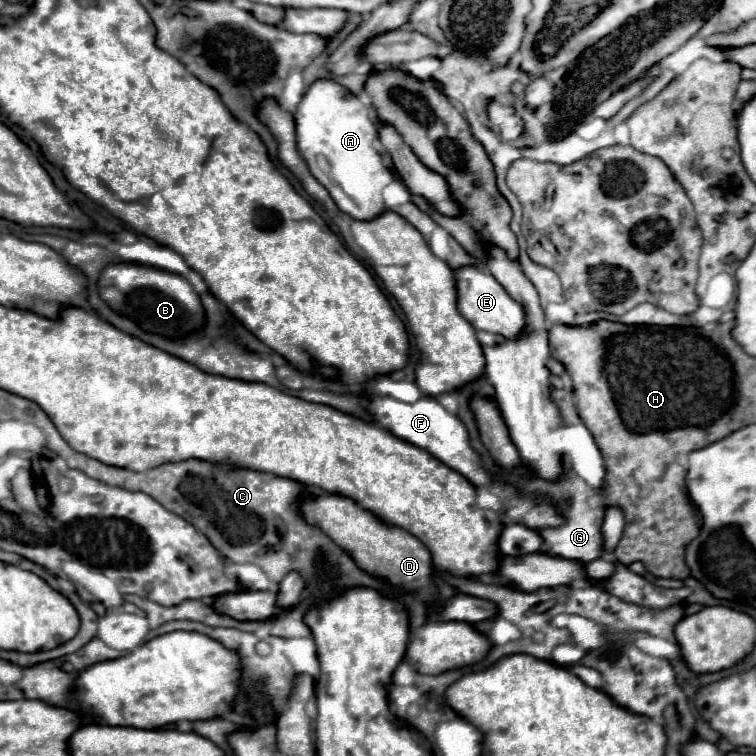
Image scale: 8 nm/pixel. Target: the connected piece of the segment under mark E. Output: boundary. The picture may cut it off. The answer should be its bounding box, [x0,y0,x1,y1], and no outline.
[455,268,527,340]

